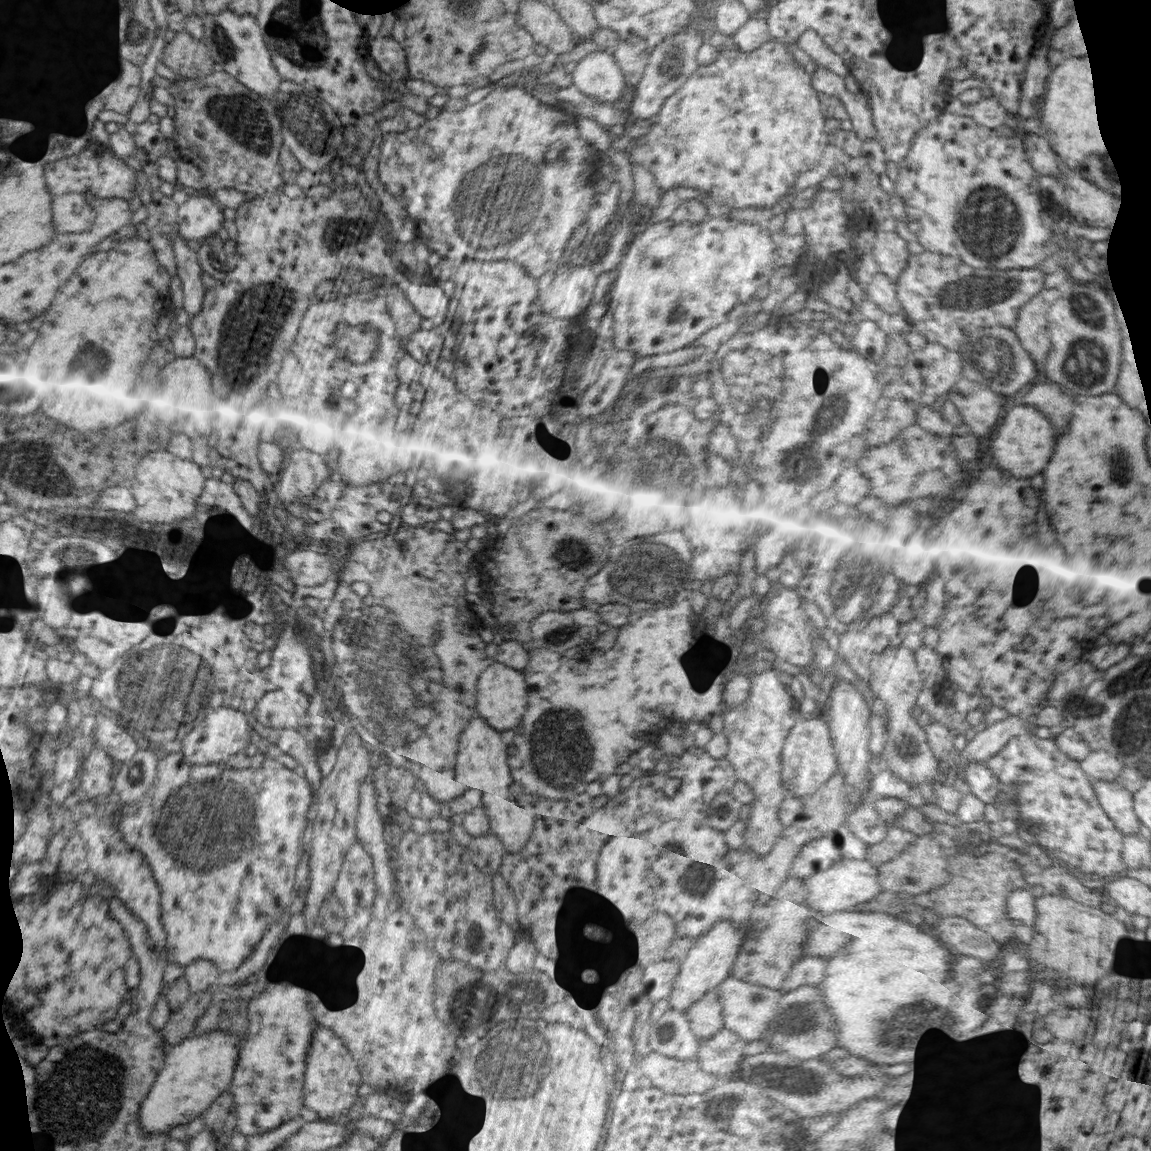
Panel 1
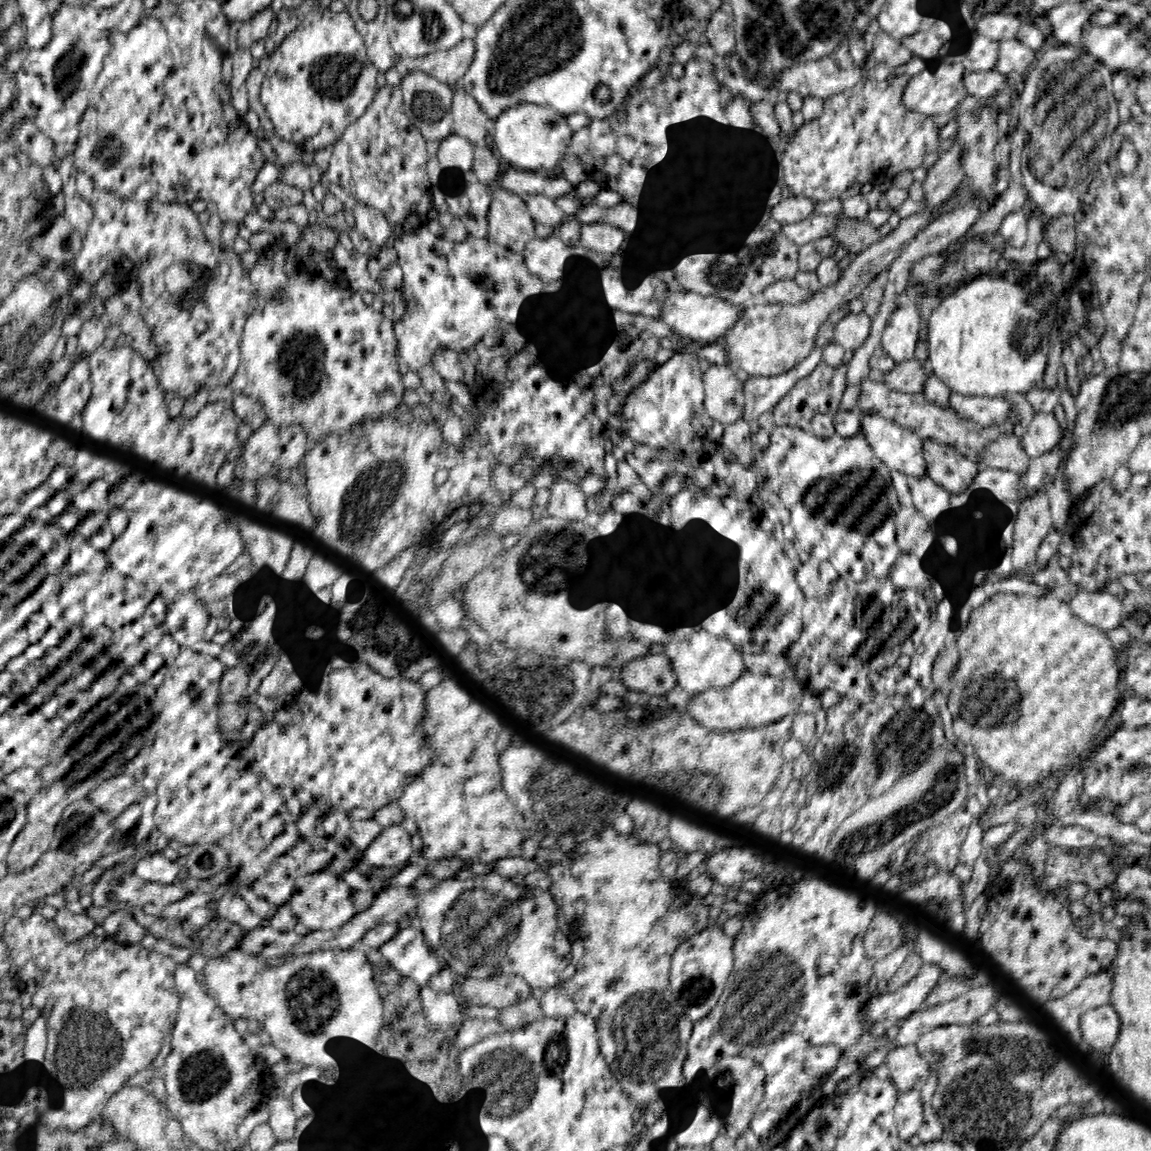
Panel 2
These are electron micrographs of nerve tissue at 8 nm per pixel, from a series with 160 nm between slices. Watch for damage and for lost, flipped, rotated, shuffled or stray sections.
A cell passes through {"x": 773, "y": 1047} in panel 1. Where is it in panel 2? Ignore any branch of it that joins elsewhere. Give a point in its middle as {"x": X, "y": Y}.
{"x": 985, "y": 411}

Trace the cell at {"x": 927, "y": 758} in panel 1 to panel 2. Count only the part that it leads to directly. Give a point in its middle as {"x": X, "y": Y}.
{"x": 737, "y": 266}

